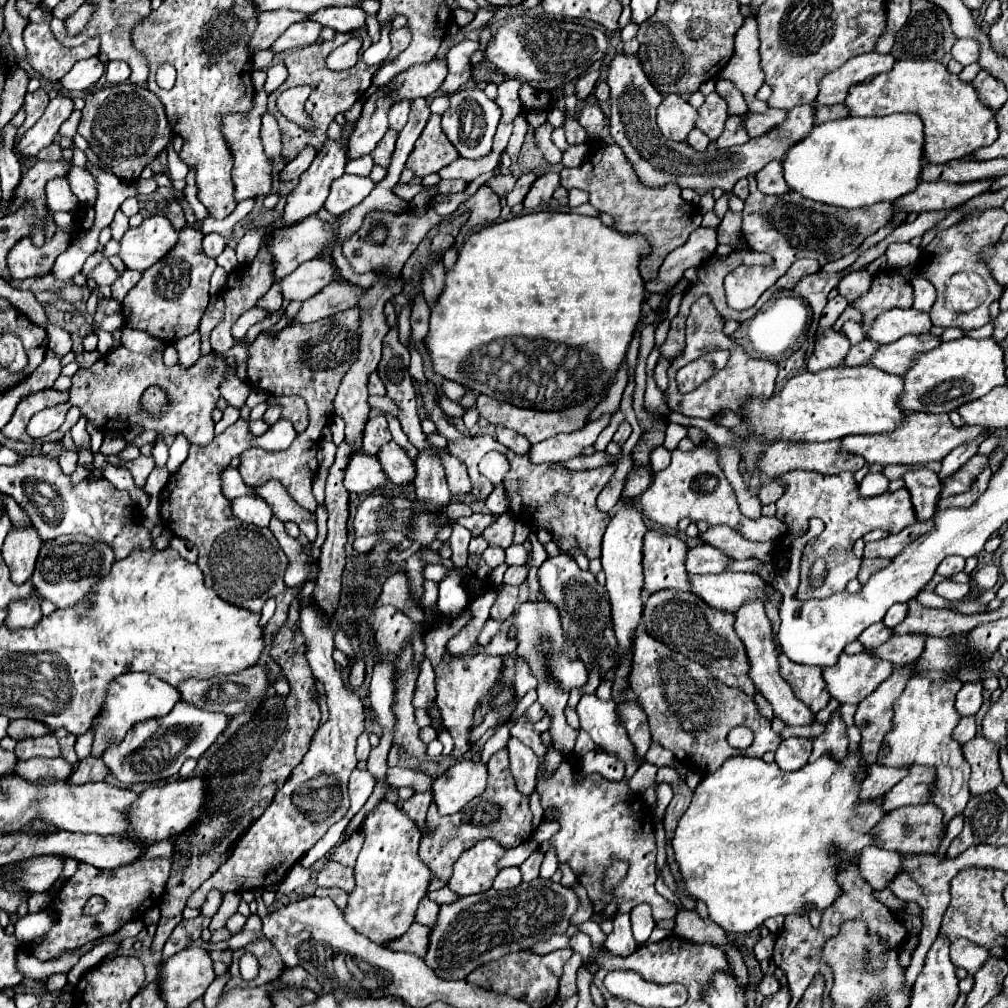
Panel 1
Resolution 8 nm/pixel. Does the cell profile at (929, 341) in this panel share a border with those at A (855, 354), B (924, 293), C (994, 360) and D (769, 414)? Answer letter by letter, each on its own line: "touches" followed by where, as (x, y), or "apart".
A: touches (875, 353)
B: apart
C: touches (921, 355)
D: touches (884, 370)

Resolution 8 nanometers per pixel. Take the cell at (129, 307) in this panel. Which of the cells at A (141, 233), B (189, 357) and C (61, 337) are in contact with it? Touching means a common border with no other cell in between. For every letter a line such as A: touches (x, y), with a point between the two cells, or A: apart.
A: touches (164, 254)
B: touches (184, 336)
C: apart

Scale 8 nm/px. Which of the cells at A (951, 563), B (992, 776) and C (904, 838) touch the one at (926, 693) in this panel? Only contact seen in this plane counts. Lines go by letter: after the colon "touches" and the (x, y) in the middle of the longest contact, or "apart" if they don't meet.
A: apart
B: touches (970, 770)
C: touches (940, 809)

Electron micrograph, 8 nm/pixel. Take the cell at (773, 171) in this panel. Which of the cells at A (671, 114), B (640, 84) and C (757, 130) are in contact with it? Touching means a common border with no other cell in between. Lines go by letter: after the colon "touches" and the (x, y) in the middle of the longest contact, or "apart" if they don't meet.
A: apart
B: touches (767, 163)
C: apart

